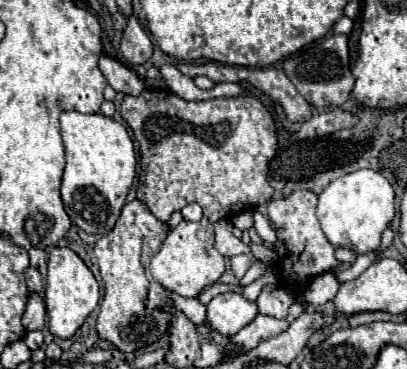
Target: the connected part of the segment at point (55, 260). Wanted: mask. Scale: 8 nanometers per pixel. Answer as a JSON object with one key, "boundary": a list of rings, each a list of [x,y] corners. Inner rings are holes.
{"boundary":[[[55,247],[49,255],[49,271],[45,283],[45,305],[49,317],[49,331],[55,337],[71,337],[99,303],[99,283],[83,259],[69,247]]]}

